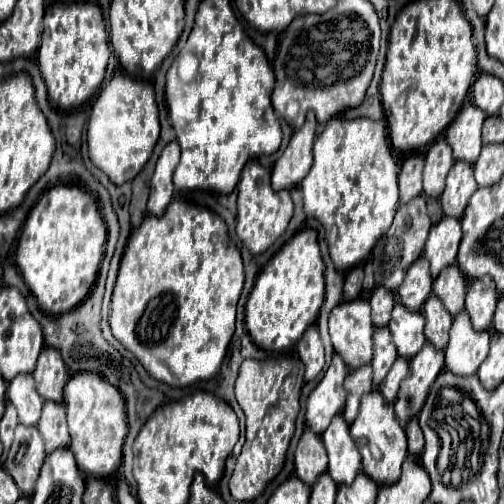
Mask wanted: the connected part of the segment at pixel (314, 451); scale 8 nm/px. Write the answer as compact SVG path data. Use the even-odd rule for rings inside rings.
M305 430L295 450L295 476L301 478L307 486L313 486L313 482L317 482L325 470L327 450L315 432Z

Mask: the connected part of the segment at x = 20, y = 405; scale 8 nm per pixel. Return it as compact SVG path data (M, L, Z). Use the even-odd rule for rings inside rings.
M19 374L7 386L7 400L13 402L19 414L19 422L23 426L35 426L41 416L43 398L35 390L35 382L31 374Z

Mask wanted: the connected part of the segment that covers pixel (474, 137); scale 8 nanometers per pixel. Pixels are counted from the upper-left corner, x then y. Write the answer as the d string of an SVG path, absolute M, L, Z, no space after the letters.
M469 102L461 108L461 114L457 114L457 118L449 124L449 130L445 130L445 140L449 142L455 160L475 164L481 152L481 126L485 118L485 112L477 110L477 106Z

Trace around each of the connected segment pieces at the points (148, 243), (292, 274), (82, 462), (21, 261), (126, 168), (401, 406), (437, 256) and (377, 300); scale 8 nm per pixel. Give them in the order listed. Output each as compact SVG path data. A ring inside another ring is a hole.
M173 200L161 218L145 216L127 242L111 298L111 332L157 382L185 388L199 380L209 380L219 372L231 344L243 282L241 252L229 238L225 220L221 216L215 220L215 214L207 208Z
M311 228L299 230L261 270L253 292L247 300L245 324L253 342L267 352L285 352L293 348L301 334L317 322L325 300L323 260L319 254L317 232Z
M79 372L65 384L65 410L71 434L69 450L73 450L79 470L87 476L111 476L121 464L121 448L127 436L125 400L119 390L97 374Z
M53 186L29 212L17 244L17 266L39 306L49 314L65 314L81 304L97 280L105 254L107 228L95 200L77 186Z
M115 76L99 94L91 108L87 128L87 150L91 162L121 186L133 180L147 164L159 138L159 112L155 92L149 82L139 82L129 76Z
M429 342L409 360L409 376L401 382L401 390L395 400L395 416L403 426L409 424L411 418L417 418L427 396L431 384L435 382L437 374L443 370L443 352L431 346Z
M443 218L437 226L431 228L431 234L425 242L423 254L431 264L431 276L437 278L437 274L443 268L449 268L457 262L457 250L461 240L461 224L455 218Z
M375 288L371 294L371 318L373 318L373 326L387 326L389 318L391 318L391 310L395 306L395 294L391 290L385 288Z

